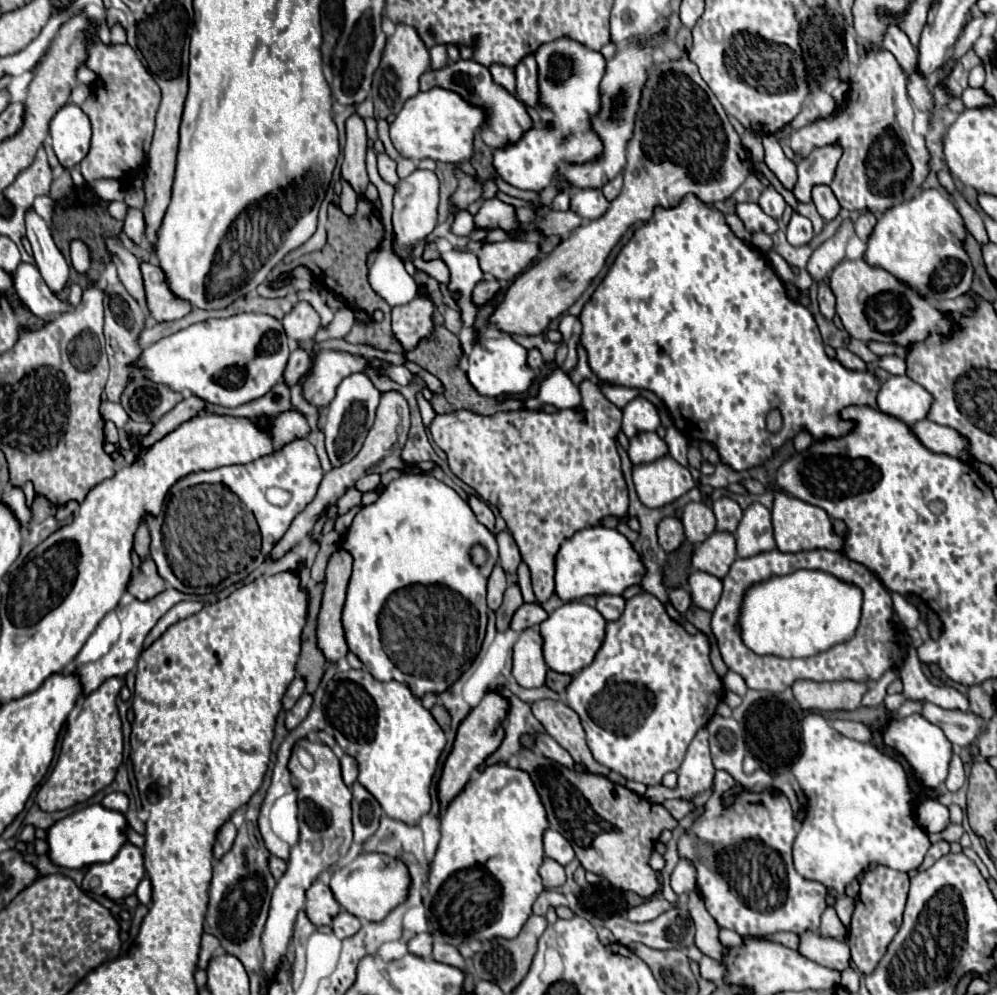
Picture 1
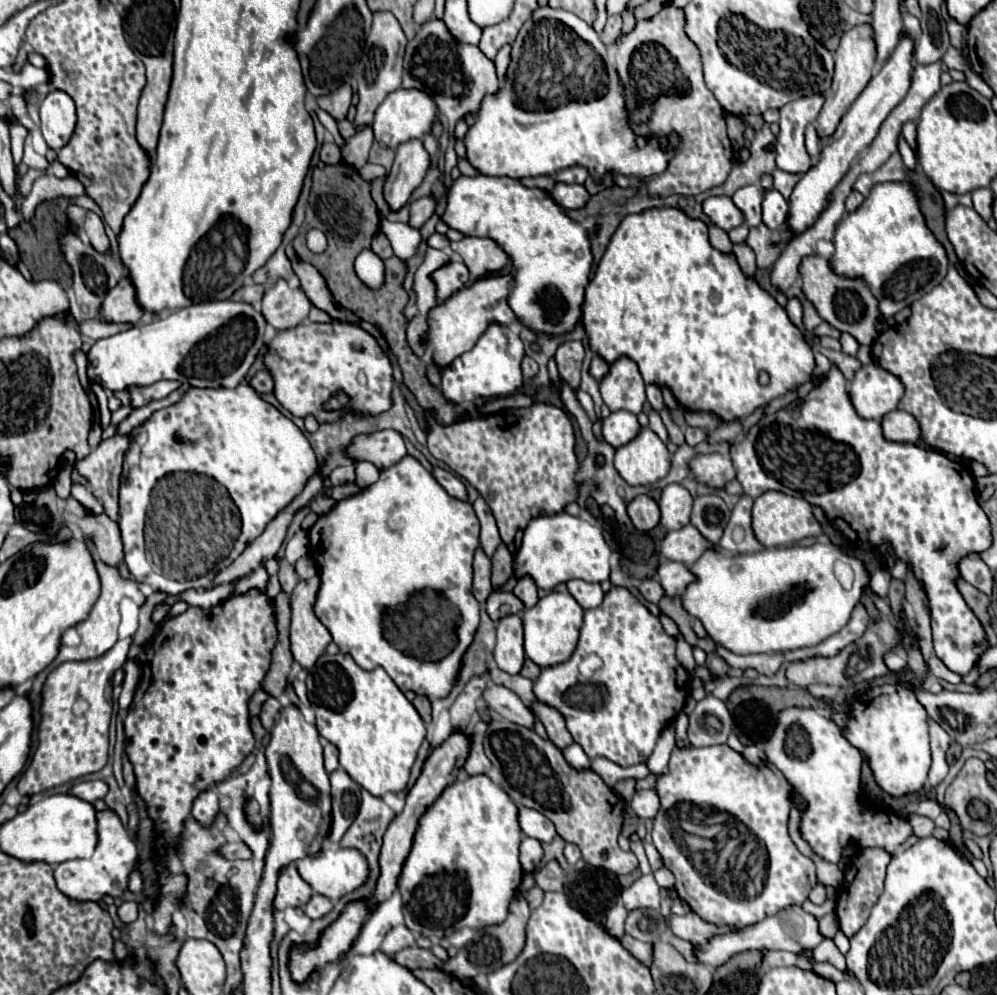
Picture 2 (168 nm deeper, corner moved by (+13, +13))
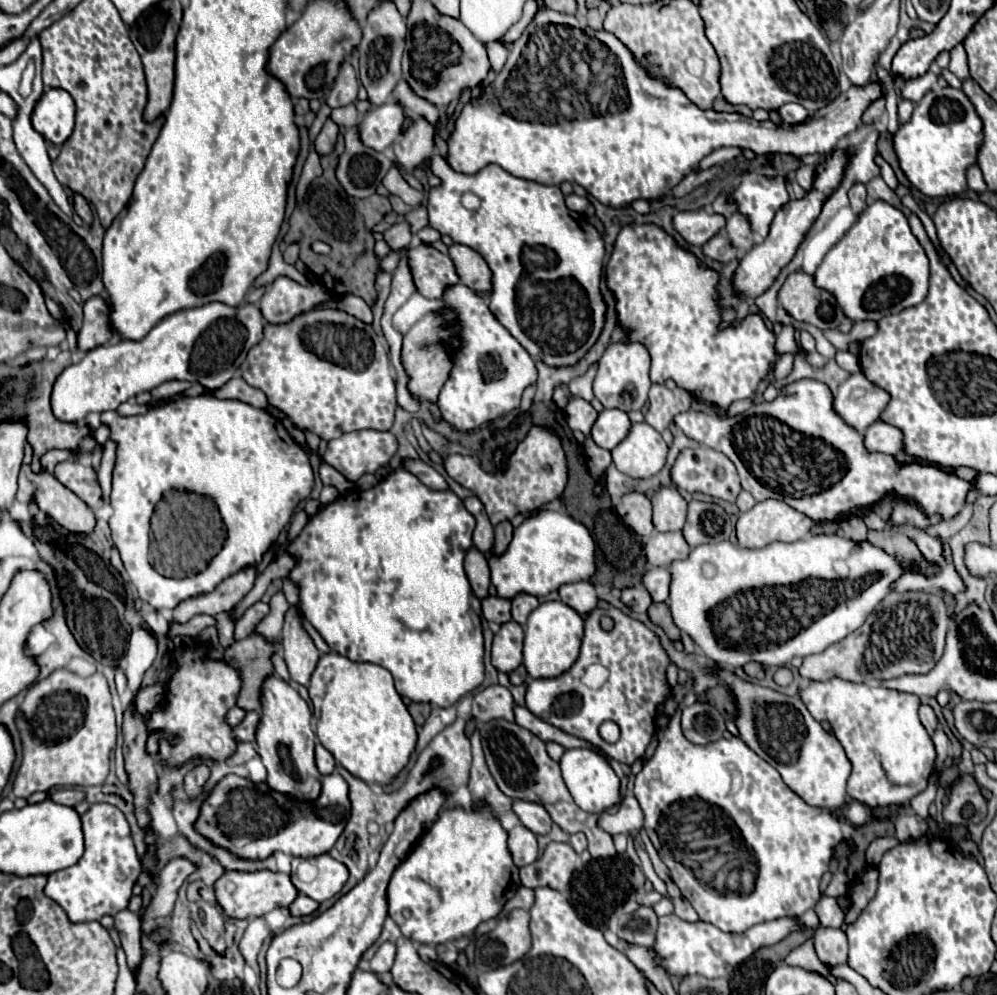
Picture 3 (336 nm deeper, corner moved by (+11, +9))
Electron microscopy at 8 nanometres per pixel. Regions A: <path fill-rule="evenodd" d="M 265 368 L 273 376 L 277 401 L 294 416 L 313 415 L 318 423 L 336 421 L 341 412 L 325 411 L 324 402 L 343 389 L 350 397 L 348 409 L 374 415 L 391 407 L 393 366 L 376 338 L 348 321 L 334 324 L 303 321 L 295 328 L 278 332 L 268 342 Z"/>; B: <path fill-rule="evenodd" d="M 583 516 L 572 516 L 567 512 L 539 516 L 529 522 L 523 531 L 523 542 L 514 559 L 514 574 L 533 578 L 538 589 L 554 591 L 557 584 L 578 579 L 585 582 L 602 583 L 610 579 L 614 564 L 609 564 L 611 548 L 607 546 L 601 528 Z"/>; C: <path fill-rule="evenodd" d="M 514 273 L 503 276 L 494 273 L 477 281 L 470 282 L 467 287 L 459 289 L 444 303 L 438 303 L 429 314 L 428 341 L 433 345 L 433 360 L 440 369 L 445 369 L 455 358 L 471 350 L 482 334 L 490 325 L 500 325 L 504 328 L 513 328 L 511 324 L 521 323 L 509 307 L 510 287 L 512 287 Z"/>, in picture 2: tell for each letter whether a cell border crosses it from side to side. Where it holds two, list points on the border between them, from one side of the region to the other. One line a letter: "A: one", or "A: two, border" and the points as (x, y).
A: one
B: one
C: one

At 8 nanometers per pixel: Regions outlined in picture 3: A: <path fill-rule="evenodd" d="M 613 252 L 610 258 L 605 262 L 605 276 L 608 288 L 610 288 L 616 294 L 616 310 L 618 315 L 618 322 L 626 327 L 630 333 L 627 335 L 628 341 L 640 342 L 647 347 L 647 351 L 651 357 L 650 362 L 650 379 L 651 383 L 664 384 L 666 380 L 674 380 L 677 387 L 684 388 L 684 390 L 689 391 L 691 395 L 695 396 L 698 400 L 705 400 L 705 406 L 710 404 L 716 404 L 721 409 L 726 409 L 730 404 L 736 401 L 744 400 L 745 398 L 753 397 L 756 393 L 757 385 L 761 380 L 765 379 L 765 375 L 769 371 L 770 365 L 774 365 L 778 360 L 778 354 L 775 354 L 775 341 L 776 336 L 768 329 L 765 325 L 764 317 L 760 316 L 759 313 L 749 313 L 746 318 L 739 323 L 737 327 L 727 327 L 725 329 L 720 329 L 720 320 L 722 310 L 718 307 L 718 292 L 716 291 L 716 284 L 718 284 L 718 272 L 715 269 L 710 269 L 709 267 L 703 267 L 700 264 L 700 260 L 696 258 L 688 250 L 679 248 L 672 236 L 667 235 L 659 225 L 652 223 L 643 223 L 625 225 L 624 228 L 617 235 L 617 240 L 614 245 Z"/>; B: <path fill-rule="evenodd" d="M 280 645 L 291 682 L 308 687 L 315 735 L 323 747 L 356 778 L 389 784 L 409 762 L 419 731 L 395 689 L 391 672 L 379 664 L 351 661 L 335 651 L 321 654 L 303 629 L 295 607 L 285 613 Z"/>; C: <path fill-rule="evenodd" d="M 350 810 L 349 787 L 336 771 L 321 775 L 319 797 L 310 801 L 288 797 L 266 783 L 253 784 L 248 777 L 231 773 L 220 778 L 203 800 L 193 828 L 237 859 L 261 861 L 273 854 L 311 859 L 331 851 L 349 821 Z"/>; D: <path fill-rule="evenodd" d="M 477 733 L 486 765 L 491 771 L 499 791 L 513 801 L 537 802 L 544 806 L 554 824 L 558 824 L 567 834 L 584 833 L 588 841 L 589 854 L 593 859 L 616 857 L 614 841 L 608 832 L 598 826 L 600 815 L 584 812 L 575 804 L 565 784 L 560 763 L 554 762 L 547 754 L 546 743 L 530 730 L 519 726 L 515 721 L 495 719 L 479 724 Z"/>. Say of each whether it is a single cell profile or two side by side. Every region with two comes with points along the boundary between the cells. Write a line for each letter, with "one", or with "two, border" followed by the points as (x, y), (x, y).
A: one
B: two, border (321, 654), (312, 671), (308, 686)
C: one
D: one

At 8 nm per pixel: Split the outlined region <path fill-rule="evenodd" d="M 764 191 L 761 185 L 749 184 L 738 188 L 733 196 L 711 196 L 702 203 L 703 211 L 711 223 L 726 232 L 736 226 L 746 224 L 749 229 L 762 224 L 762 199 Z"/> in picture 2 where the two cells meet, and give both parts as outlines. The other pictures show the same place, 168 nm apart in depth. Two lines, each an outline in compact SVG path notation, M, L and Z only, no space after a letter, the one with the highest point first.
M749 184L738 188L735 194L730 198L733 199L734 205L741 210L745 217L746 226L753 229L754 226L762 224L762 199L764 191L761 185Z
M711 196L705 199L702 205L702 210L711 223L723 228L726 232L731 231L736 226L741 226L745 222L745 217L742 215L741 210L734 205L730 196Z

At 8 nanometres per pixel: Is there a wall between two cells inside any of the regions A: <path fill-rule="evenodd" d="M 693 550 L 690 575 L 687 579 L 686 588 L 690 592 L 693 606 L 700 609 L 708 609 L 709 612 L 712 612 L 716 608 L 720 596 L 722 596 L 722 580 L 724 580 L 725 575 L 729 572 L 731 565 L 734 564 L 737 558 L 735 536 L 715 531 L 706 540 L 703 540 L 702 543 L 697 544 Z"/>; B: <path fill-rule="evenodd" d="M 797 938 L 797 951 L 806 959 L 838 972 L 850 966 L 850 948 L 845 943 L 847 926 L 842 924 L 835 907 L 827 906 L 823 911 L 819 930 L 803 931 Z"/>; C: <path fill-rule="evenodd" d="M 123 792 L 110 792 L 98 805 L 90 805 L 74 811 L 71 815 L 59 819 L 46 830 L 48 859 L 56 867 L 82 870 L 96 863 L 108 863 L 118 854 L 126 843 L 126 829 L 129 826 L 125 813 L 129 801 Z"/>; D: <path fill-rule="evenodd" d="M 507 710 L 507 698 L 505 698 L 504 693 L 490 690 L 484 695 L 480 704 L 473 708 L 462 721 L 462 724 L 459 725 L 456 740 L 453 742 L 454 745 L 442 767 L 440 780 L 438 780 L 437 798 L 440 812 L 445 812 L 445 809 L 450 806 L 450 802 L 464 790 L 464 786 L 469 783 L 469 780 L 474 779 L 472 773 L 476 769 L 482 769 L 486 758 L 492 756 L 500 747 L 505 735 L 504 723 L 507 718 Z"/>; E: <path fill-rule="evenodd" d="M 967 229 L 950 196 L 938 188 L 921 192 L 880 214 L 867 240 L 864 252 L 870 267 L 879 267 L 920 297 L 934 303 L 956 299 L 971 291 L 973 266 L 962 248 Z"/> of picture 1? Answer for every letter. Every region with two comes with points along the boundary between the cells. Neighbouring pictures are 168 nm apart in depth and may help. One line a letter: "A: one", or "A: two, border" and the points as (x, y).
A: two, border (690, 570), (701, 570), (721, 580)
B: two, border (819, 929), (824, 935), (833, 936), (844, 941)
C: two, border (99, 804), (112, 810), (124, 814)
D: one
E: one

